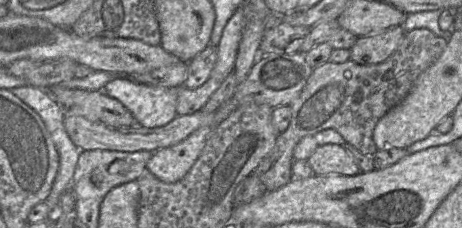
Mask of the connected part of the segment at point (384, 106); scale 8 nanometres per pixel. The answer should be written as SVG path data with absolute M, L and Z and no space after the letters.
M419 28L406 32L396 50L384 62L360 65L350 59L344 63L327 61L321 66L314 67L305 87L289 105L292 109L292 117L288 128L278 135L274 148L252 174L260 178L267 191L277 190L288 184L292 180L291 169L295 146L303 137L314 136L326 129L336 130L347 143L362 154L373 156L378 150L373 140L373 131L377 122L408 95L418 76L437 60L446 45L446 39L435 35L428 29Z

